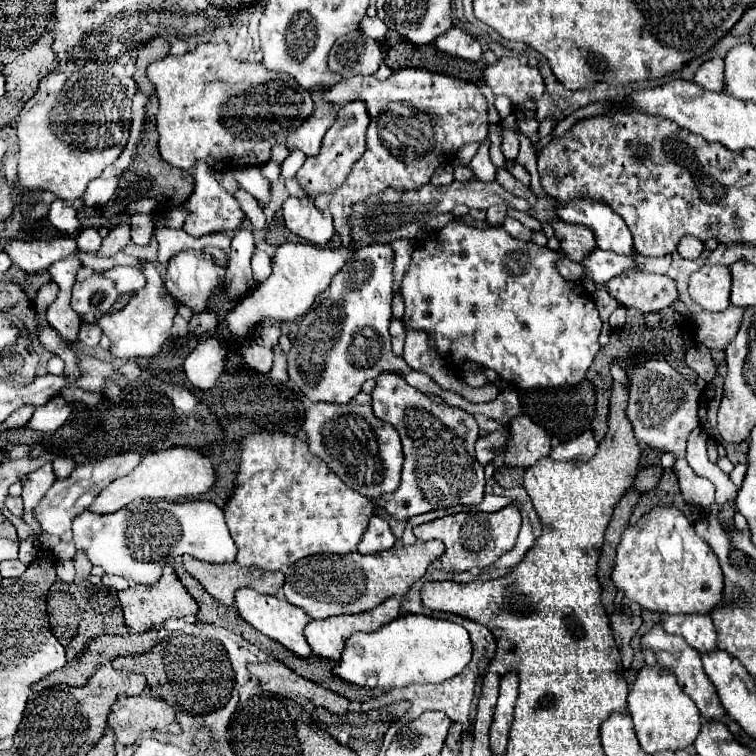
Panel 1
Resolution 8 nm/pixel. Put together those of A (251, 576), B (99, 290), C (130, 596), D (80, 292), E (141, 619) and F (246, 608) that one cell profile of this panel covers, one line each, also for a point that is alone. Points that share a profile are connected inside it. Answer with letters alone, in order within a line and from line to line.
A
B D
C E
F

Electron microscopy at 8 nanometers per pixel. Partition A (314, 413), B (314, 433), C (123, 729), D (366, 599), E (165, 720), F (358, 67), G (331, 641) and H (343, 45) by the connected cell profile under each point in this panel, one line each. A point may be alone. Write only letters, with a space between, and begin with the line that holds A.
A B
C E
D
F H
G

